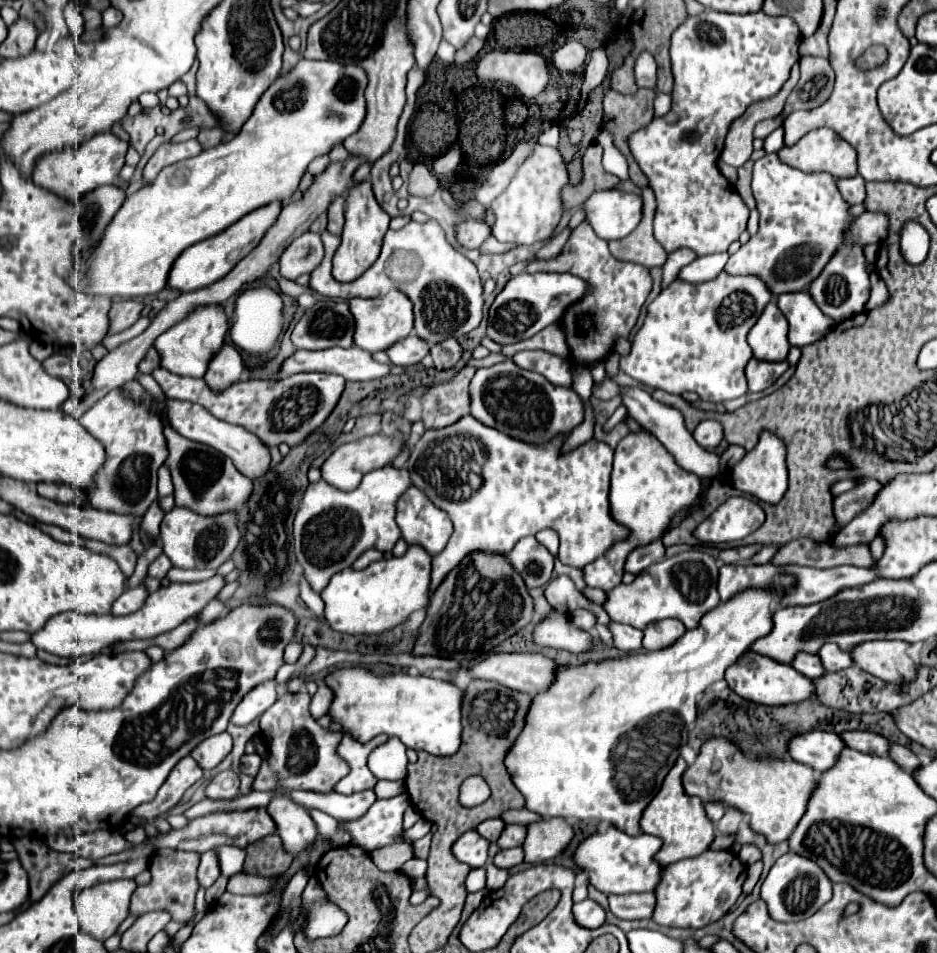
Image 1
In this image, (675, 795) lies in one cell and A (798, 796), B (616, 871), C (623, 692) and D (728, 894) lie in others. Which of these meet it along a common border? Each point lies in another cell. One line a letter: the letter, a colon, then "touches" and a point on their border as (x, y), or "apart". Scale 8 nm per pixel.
A: touches (686, 791)
B: touches (659, 849)
C: touches (655, 795)
D: touches (686, 858)

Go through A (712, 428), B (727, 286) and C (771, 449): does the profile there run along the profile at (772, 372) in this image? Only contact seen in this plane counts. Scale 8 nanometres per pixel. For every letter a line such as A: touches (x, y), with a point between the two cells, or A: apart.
A: apart
B: touches (745, 375)
C: apart

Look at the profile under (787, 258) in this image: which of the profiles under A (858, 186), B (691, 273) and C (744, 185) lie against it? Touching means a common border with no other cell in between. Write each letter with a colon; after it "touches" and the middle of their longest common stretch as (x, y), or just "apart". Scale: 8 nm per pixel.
A: touches (841, 195)
B: touches (726, 263)
C: touches (751, 185)

